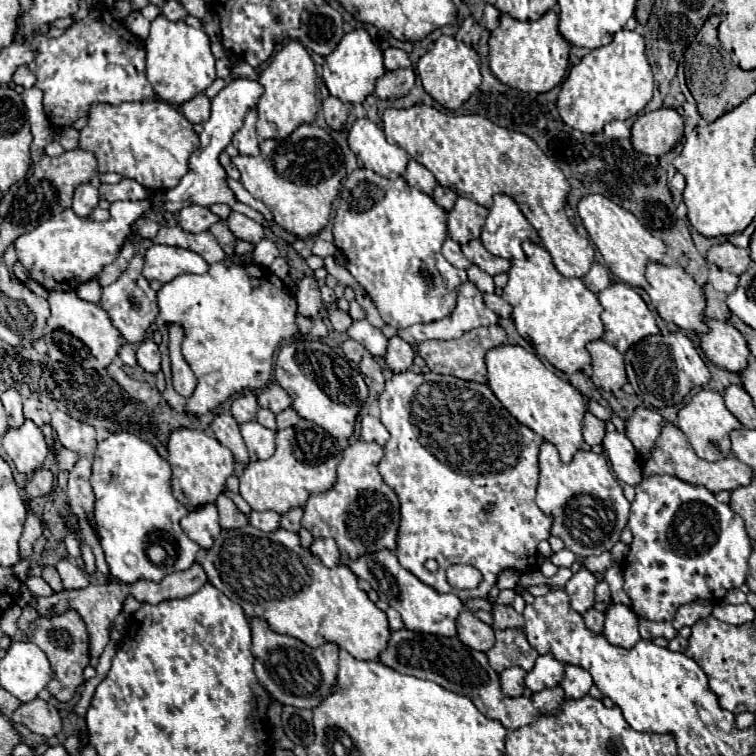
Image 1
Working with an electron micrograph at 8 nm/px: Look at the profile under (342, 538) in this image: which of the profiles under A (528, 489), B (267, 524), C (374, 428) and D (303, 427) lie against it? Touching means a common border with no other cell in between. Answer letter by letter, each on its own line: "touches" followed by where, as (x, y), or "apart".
A: touches (396, 495)
B: apart
C: touches (372, 442)
D: touches (332, 486)

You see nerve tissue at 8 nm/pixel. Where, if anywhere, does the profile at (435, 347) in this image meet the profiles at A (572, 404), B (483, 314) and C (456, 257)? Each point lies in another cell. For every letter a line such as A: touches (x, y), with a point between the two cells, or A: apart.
A: touches (485, 359)
B: touches (458, 336)
C: apart

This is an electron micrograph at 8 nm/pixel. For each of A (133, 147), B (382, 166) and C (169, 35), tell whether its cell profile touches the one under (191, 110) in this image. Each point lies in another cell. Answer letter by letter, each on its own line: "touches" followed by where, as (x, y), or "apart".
A: touches (185, 117)
B: apart
C: touches (191, 97)

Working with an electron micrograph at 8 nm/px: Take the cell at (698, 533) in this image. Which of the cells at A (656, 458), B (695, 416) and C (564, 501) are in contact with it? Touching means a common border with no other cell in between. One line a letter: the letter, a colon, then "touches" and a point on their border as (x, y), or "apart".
A: touches (681, 480)
B: apart
C: touches (628, 514)

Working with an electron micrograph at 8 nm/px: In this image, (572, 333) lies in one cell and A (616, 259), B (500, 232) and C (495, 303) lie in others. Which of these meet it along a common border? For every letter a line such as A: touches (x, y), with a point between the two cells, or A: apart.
A: apart
B: touches (523, 249)
C: touches (508, 303)

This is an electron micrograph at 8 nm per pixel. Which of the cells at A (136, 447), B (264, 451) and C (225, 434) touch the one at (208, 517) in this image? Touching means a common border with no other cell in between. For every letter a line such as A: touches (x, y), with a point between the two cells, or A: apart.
A: touches (187, 535)
B: apart
C: apart

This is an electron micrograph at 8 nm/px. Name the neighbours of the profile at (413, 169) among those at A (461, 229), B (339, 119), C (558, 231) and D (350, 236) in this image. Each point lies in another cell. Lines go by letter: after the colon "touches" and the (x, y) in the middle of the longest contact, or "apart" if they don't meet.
A: apart
B: apart
C: touches (427, 168)
D: touches (417, 187)

